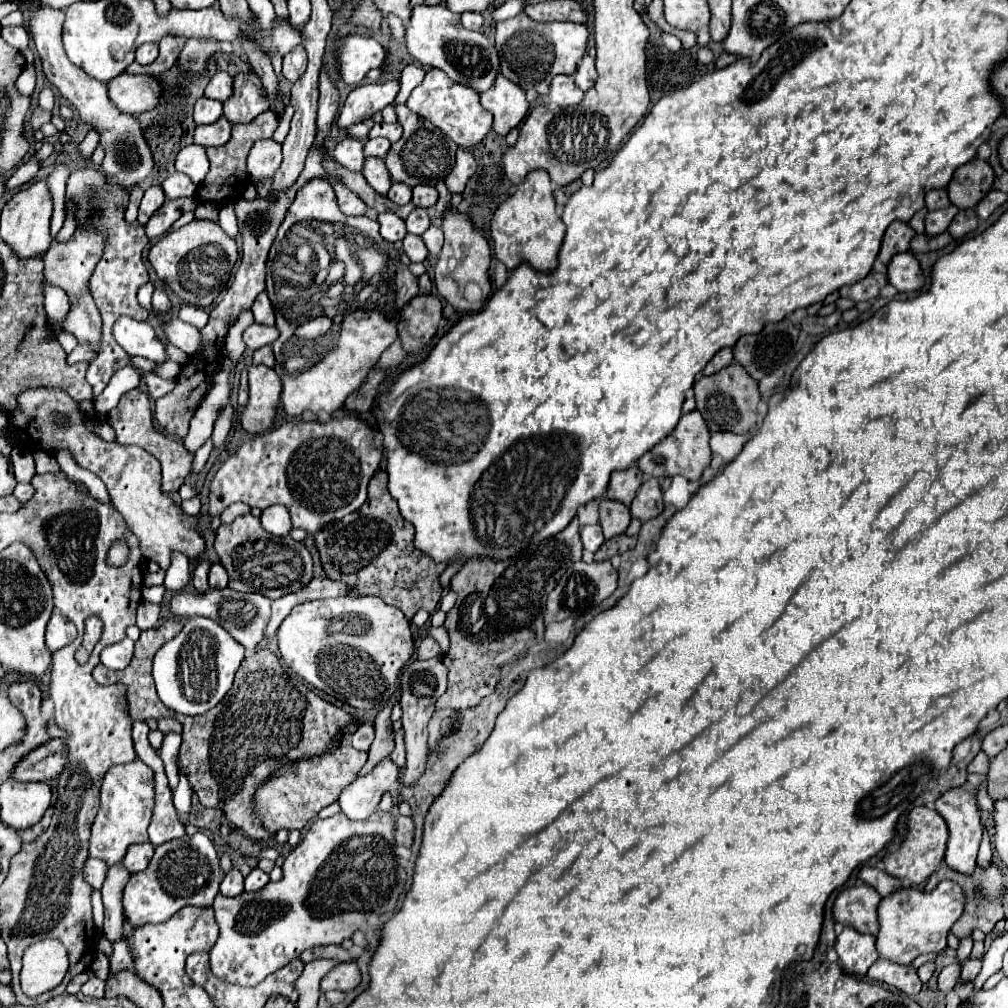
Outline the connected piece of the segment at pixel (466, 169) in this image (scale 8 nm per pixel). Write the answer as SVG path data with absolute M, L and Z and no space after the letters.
M459 149L457 151L457 163L453 167L453 171L449 173L449 177L445 179L445 185L449 189L449 193L463 193L469 177L475 173L475 159L469 151Z

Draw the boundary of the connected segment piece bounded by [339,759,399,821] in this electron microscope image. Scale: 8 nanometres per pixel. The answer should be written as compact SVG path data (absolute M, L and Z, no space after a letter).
M383 759L369 775L357 777L343 789L343 793L339 795L341 811L353 821L369 819L369 815L377 809L381 797L397 779L399 767L391 759Z

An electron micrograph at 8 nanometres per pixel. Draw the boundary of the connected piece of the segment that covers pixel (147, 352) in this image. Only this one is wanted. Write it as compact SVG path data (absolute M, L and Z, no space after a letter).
M119 317L119 321L115 321L113 325L113 337L131 357L141 355L157 363L163 363L169 359L165 345L157 339L149 321L135 321L133 317Z

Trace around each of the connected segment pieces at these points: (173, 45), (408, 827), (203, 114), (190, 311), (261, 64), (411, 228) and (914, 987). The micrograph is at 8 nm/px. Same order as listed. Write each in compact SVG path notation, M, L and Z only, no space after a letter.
M167 35L167 37L163 37L163 39L159 41L159 57L157 57L151 65L143 67L143 65L139 65L139 63L133 63L127 71L129 71L129 73L161 75L163 71L167 71L167 69L171 69L171 67L175 65L175 61L177 61L177 57L179 57L183 45L185 45L183 37L171 37L171 35Z
M395 815L395 839L399 845L403 847L411 847L413 845L413 835L415 835L415 823L411 817L403 817L403 815Z
M207 97L199 99L195 103L195 109L193 109L193 119L197 125L211 125L215 123L219 117L223 115L223 103L221 101L211 101Z
M183 305L181 311L179 311L179 319L195 325L195 327L205 327L207 325L207 319L209 319L209 313L205 309L199 309L199 307L191 307L191 305Z
M241 39L241 47L243 47L243 51L245 51L245 55L247 55L253 71L263 81L263 87L265 87L265 91L269 95L269 101L271 101L271 109L275 109L273 107L273 101L275 101L275 93L277 93L279 83L277 83L277 77L275 77L275 71L273 71L271 61L263 53L259 53L259 49L251 41L247 41L247 39Z
M415 209L415 211L405 219L405 223L407 223L407 231L413 233L413 235L423 235L425 229L431 225L425 209Z
M887 959L875 961L871 965L871 969L867 971L867 977L873 981L881 981L891 987L897 987L899 991L903 991L907 995L917 995L923 986L915 967L891 963Z

